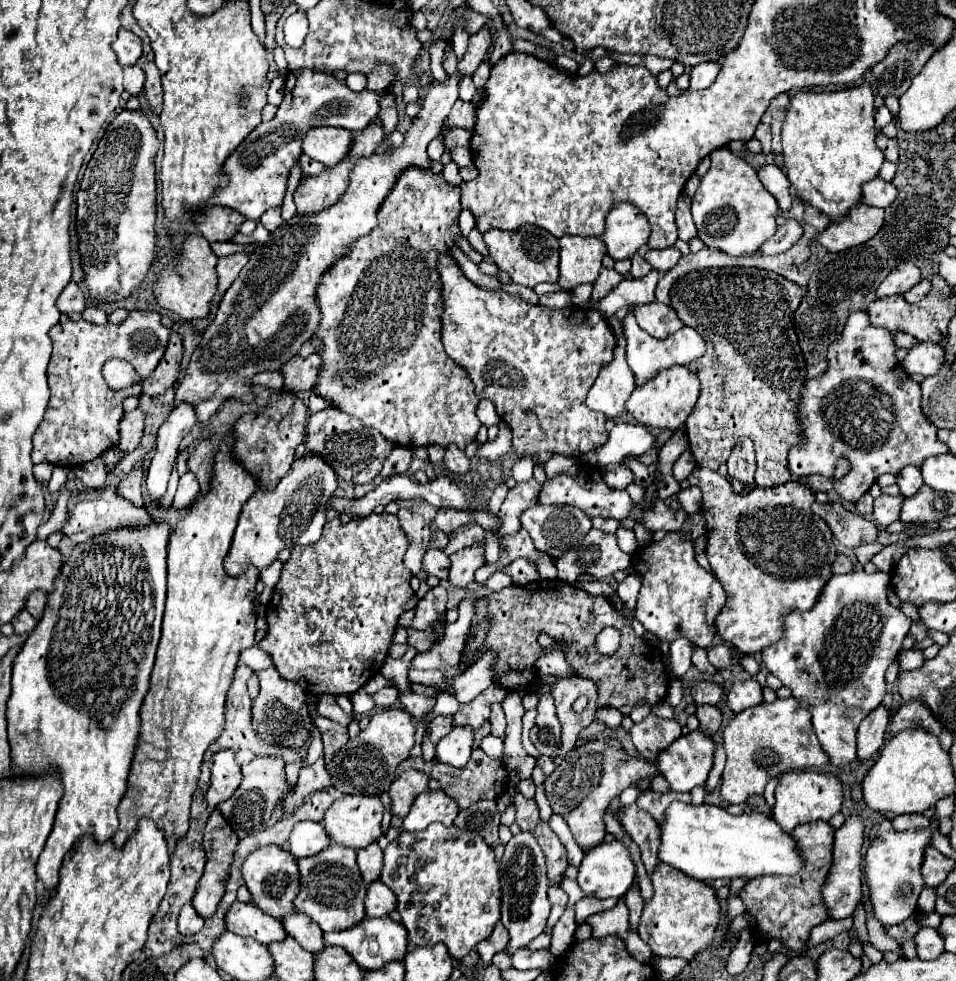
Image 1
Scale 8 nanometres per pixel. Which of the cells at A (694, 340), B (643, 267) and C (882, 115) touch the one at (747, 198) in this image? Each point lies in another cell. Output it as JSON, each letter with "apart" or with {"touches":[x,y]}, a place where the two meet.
{"A":"apart","B":"apart","C":"apart"}

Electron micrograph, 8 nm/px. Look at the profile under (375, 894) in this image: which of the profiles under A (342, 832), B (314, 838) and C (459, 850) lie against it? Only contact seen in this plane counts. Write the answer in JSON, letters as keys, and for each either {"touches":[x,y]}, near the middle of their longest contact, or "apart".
{"A":"apart","B":"apart","C":{"touches":[391,891]}}

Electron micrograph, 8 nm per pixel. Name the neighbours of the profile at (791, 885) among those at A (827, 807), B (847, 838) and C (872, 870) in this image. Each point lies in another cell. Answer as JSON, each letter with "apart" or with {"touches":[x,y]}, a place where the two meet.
{"A":{"touches":[809,823]},"B":{"touches":[827,876]},"C":"apart"}

